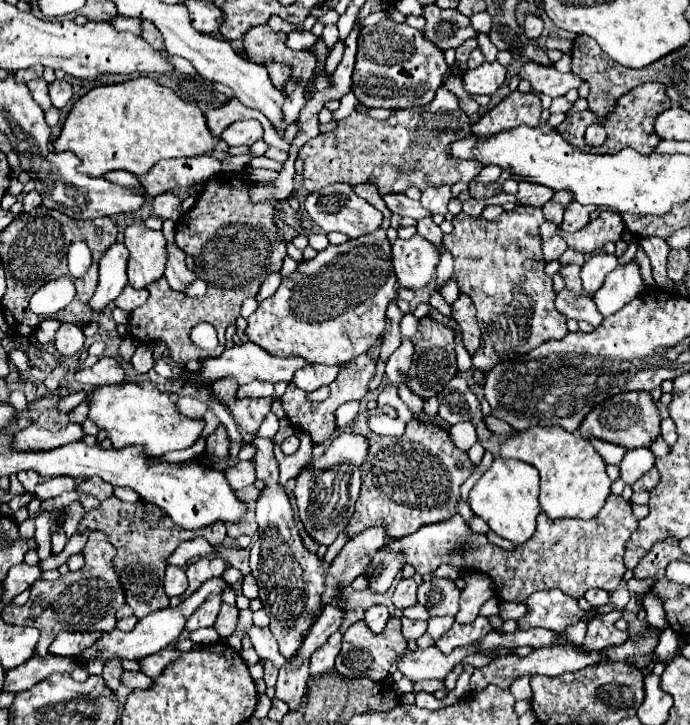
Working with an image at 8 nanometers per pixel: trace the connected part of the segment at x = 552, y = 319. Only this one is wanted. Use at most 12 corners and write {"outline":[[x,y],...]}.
{"outline":[[542,208],[460,212],[442,246],[478,310],[482,374],[568,334]]}

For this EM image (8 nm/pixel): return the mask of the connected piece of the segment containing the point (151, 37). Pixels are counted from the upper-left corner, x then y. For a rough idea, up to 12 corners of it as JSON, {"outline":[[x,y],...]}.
{"outline":[[142,22],[142,38],[156,50],[164,48],[158,28]]}

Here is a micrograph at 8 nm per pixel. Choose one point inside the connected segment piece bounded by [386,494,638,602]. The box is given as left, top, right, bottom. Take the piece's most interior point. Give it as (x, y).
(573, 555)

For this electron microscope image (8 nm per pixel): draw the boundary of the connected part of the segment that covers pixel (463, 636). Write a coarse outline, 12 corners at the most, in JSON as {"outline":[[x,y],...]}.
{"outline":[[486,616],[472,624],[458,624],[436,640],[436,646],[450,654],[458,646],[476,644],[492,624]]}

